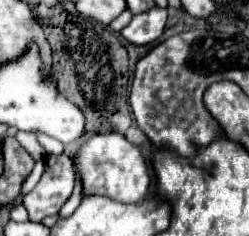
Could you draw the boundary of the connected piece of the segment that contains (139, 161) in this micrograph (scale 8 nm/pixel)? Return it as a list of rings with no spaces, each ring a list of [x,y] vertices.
[[[110,132],[88,138],[80,146],[74,160],[80,170],[86,194],[102,194],[120,202],[140,202],[150,188],[150,172],[146,158],[136,144],[126,140],[124,134]]]

